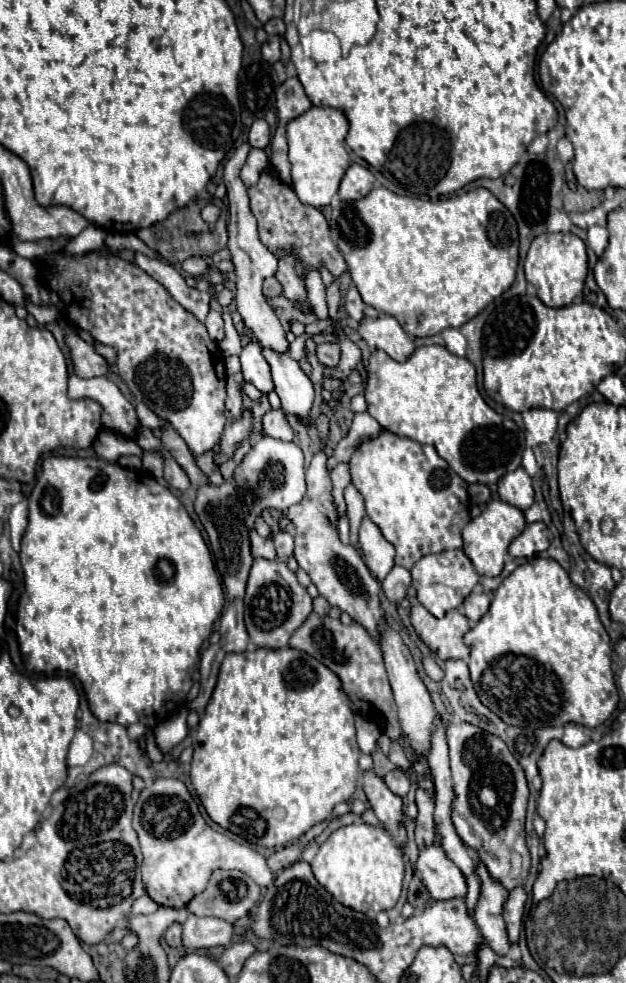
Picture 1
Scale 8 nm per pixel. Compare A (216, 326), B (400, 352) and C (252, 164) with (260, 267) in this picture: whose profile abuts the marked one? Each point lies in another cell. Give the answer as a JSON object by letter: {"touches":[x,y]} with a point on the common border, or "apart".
{"A":"apart","B":"apart","C":{"touches":[241,168]}}

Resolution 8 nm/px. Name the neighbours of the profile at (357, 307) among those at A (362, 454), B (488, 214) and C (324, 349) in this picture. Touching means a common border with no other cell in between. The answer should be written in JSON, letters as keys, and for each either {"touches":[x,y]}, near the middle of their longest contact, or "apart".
{"A":"apart","B":{"touches":[363,300]},"C":"apart"}

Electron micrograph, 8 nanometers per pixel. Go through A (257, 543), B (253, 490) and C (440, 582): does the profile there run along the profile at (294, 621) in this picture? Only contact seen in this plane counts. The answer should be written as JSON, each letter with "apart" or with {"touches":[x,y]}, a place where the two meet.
{"A":{"touches":[264,558]},"B":{"touches":[243,602]},"C":"apart"}

